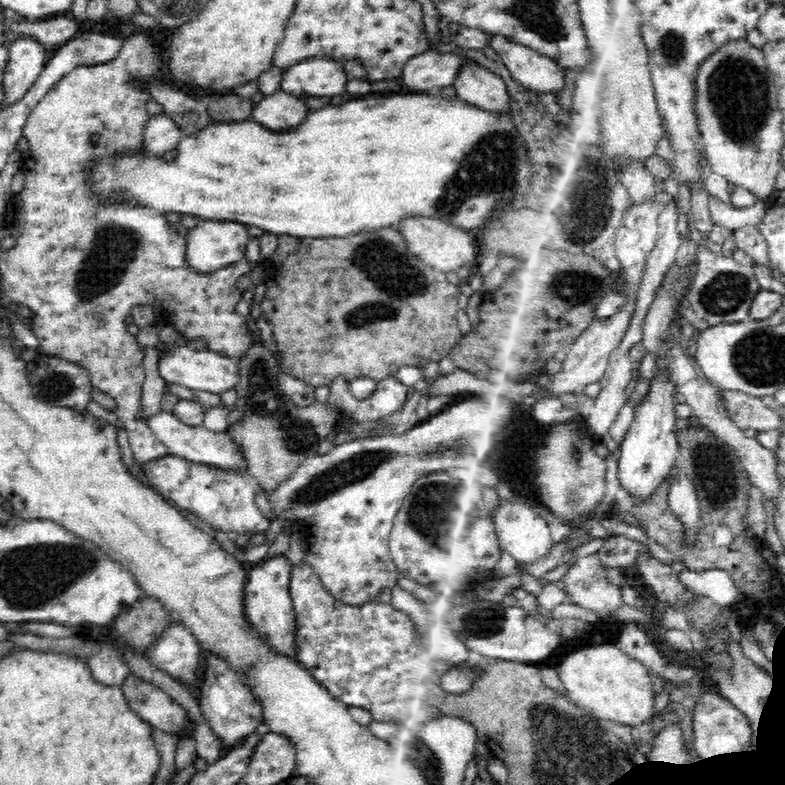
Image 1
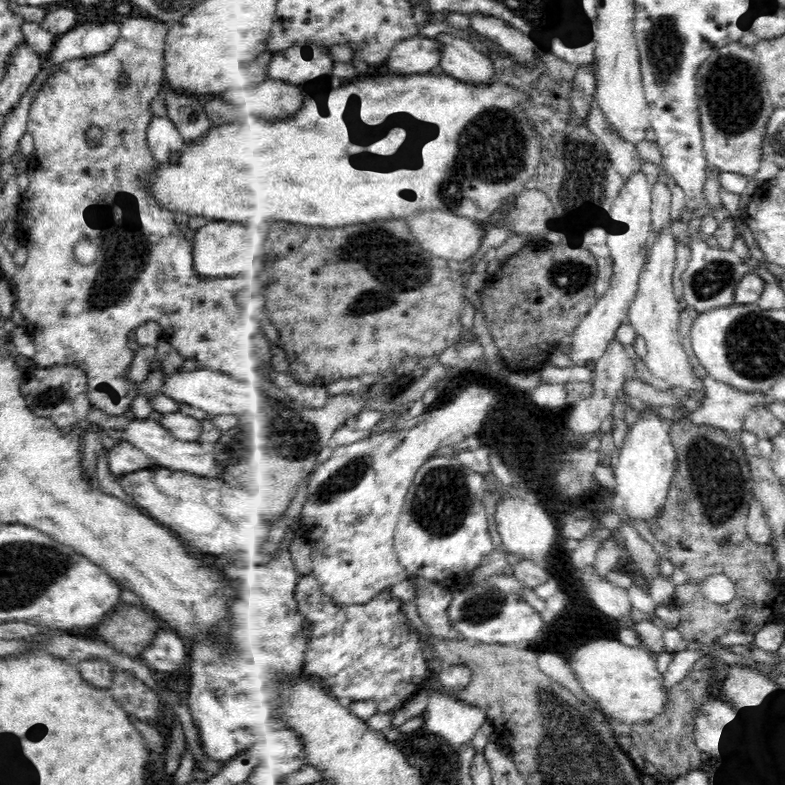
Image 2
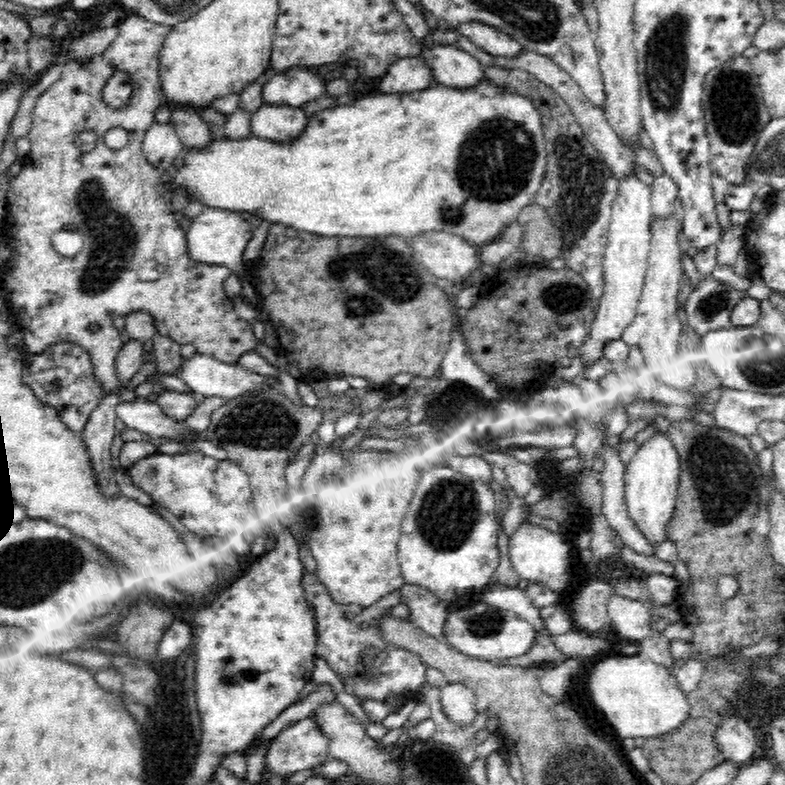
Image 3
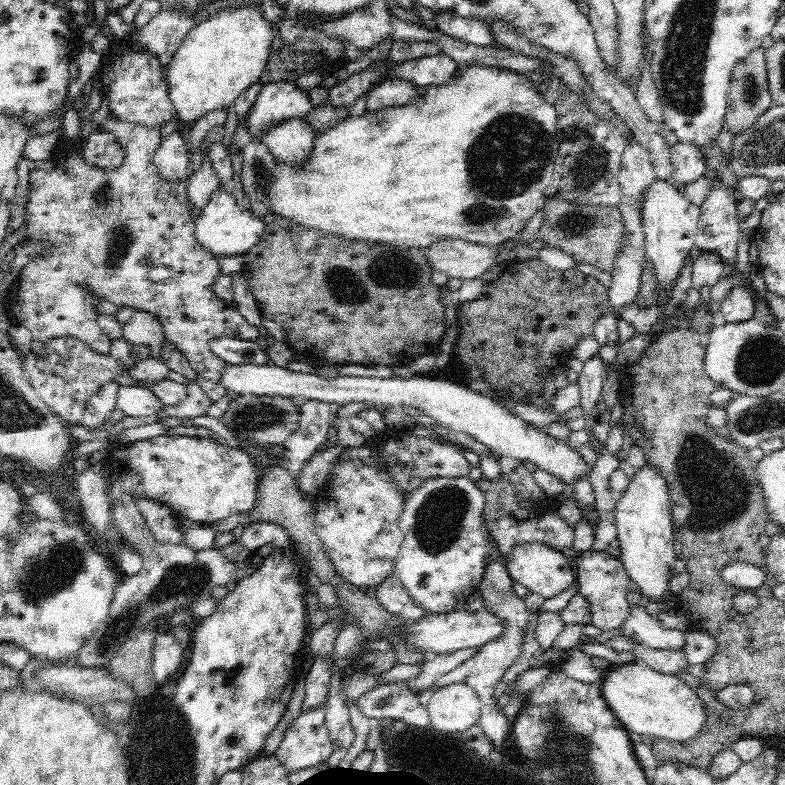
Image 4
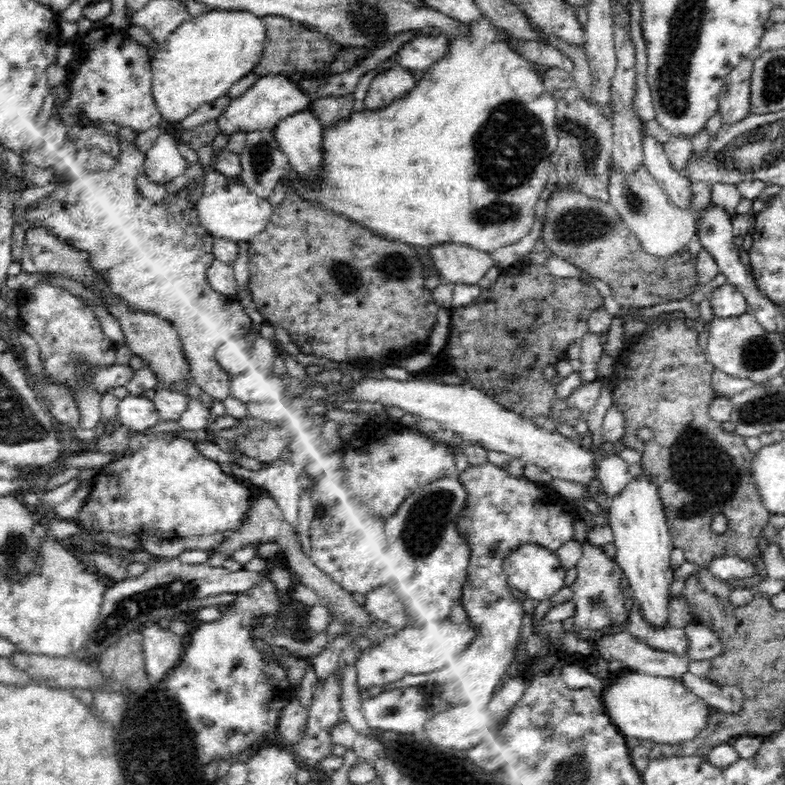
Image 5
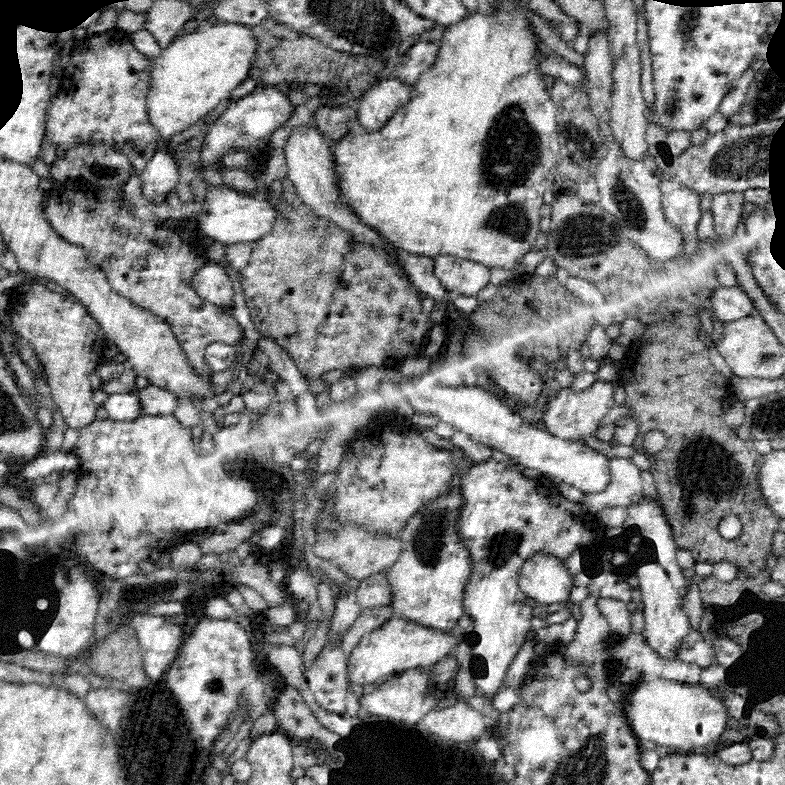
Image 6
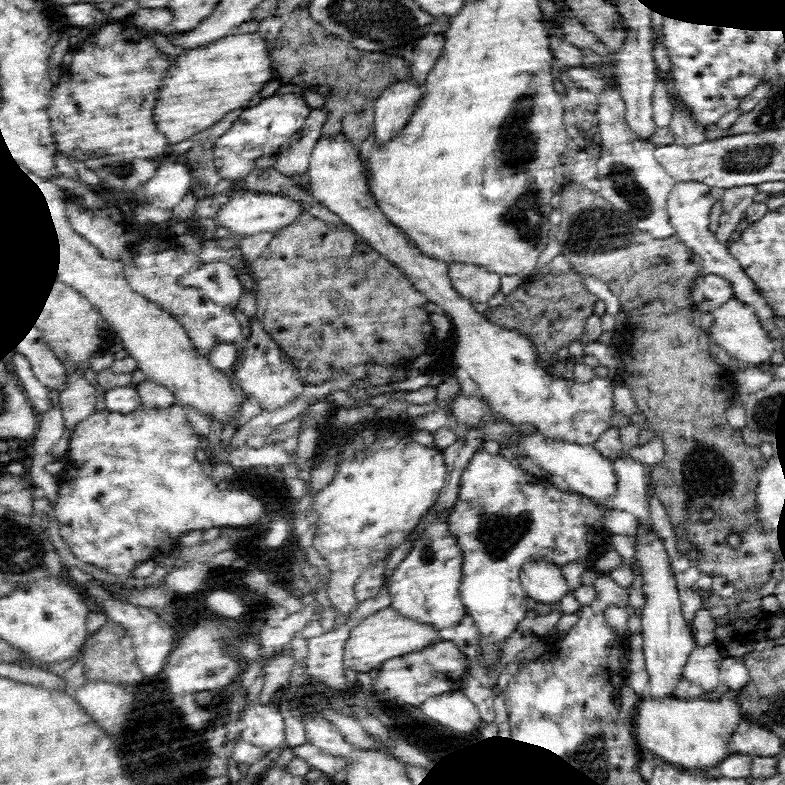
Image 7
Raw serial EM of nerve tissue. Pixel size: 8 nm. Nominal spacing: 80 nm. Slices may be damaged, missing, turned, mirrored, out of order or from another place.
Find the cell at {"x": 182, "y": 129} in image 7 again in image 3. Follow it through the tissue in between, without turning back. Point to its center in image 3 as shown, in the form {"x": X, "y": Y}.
{"x": 224, "y": 48}

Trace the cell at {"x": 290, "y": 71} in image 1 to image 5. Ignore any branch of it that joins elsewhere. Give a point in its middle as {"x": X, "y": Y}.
{"x": 272, "y": 98}

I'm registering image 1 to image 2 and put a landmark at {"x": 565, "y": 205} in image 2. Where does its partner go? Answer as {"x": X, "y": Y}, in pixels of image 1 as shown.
{"x": 567, "y": 215}

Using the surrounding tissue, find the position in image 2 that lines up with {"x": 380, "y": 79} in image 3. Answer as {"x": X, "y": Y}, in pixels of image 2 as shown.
{"x": 378, "y": 63}

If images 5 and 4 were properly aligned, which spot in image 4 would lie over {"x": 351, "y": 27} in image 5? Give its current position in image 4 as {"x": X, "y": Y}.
{"x": 347, "y": 40}

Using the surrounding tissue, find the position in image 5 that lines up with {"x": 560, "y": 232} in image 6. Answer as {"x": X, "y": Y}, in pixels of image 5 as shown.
{"x": 561, "y": 225}

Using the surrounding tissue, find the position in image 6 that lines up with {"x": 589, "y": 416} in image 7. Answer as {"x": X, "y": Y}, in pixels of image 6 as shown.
{"x": 590, "y": 419}

